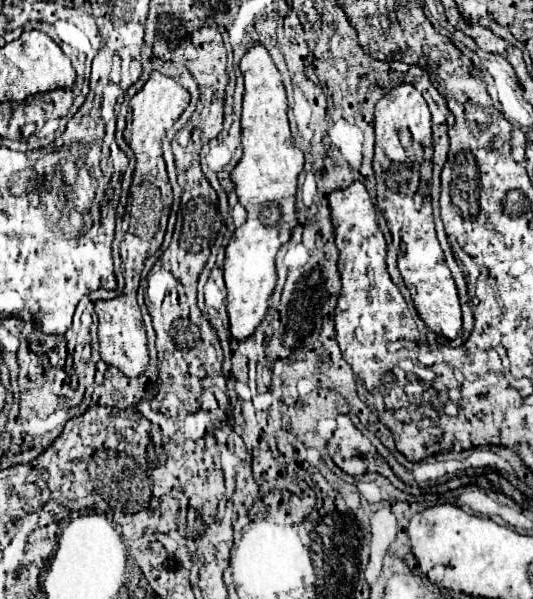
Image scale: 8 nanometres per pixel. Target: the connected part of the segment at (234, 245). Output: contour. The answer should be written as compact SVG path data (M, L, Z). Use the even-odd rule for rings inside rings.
M255 44L239 64L245 80L245 96L243 96L243 116L241 116L241 142L243 142L243 156L239 164L231 172L231 182L235 184L235 192L239 202L247 210L247 220L239 226L225 250L225 286L227 286L227 312L231 324L231 336L237 340L249 338L259 322L265 318L269 308L269 298L275 290L277 270L275 270L275 256L277 250L289 242L293 228L297 226L295 216L295 194L297 194L297 176L303 170L303 152L295 146L289 122L287 122L287 98L285 86L281 82L281 74L275 68L269 52L265 46Z

